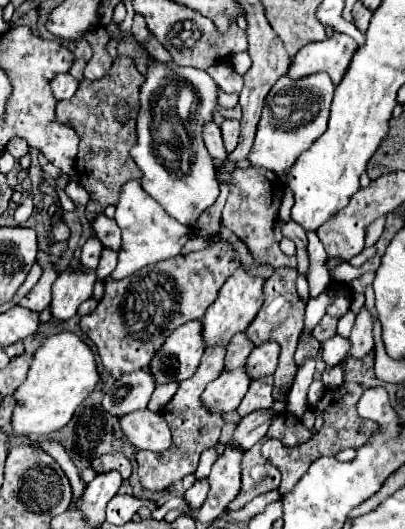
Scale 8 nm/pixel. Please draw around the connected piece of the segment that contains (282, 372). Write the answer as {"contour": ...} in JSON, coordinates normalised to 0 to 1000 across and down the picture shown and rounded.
{"contour":[[[686,507],[677,510],[677,518],[652,533],[652,575],[637,590],[637,597],[622,605],[617,620],[607,620],[612,643],[637,654],[652,647],[686,647],[691,650],[691,673],[686,673],[686,696],[677,703],[677,737],[672,737],[672,752],[677,756],[701,756],[701,749],[711,745],[726,711],[731,711],[731,684],[726,684],[726,665],[736,654],[736,639],[751,616],[751,571],[741,571],[736,556],[731,556],[731,510],[716,507]]]}

